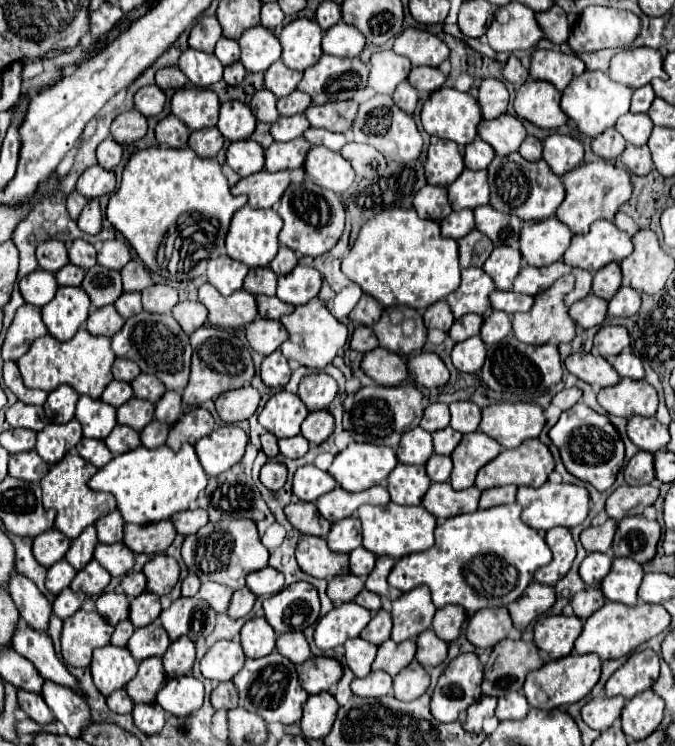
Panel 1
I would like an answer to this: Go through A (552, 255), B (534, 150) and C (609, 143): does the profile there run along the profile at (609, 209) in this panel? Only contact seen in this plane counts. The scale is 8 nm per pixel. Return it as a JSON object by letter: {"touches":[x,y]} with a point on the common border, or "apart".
{"A":{"touches":[564,224]},"B":"apart","C":{"touches":[605,159]}}

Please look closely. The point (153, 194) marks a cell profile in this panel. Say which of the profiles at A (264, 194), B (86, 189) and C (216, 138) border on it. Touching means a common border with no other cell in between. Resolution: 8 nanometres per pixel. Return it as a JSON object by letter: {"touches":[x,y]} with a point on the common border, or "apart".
{"A":{"touches":[239,195]},"B":{"touches":[113,192]},"C":{"touches":[198,155]}}

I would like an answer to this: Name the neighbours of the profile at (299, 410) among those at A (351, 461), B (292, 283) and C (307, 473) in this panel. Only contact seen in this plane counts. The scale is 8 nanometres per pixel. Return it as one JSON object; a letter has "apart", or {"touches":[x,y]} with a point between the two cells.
{"A":"apart","B":"apart","C":"apart"}

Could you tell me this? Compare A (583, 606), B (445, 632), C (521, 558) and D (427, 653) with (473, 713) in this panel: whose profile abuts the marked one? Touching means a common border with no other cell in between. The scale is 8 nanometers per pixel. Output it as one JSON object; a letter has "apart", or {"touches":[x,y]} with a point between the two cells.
{"A":"apart","B":"apart","C":"apart","D":"apart"}

